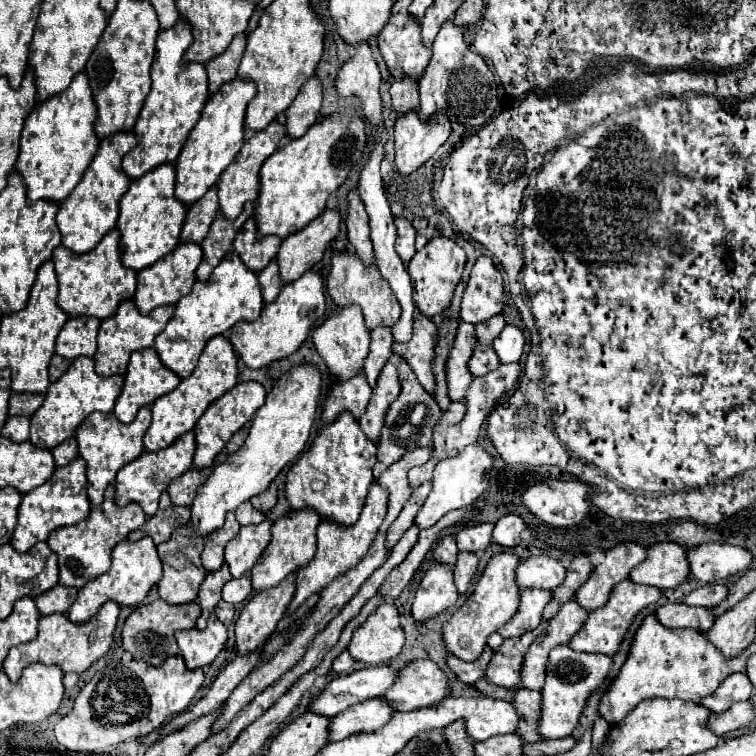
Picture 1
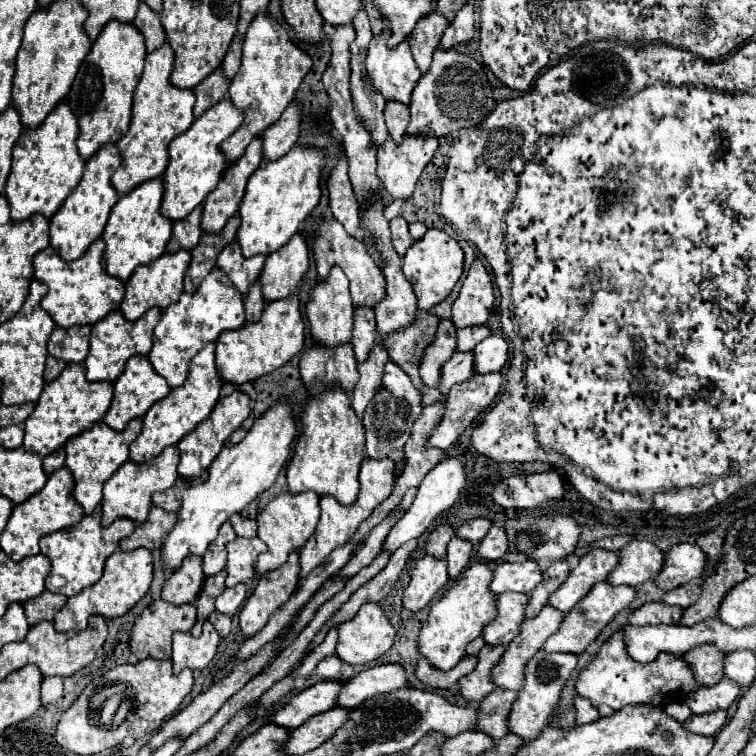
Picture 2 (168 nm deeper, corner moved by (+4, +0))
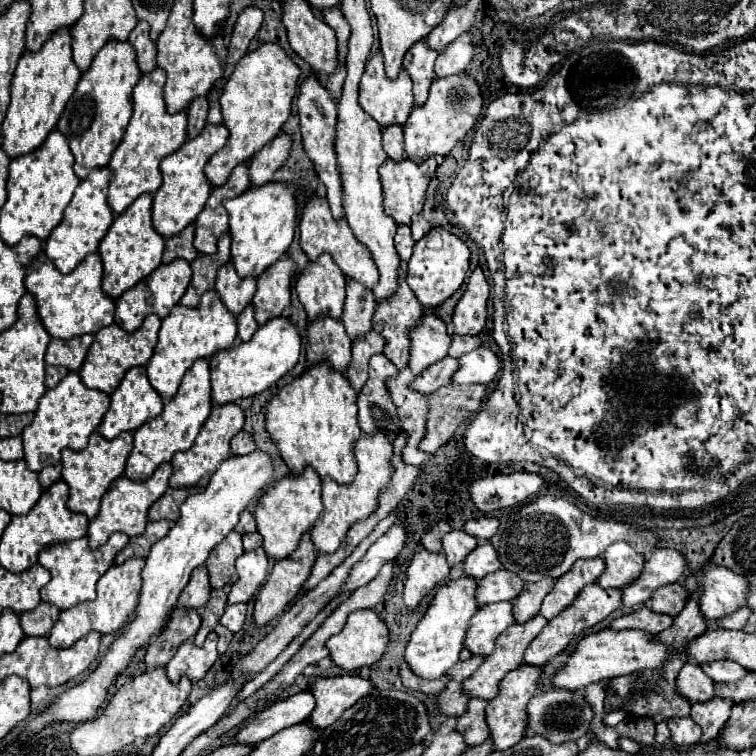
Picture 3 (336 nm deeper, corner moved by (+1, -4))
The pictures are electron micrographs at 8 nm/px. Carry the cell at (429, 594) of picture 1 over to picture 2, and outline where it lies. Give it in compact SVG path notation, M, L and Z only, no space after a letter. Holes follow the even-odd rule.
M421 557L411 571L411 581L403 593L403 605L409 611L421 611L431 603L435 593L443 589L449 581L447 563L445 559L435 557Z

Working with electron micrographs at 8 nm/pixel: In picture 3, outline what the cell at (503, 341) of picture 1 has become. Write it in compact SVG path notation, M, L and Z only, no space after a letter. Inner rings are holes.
M486 345L462 355L458 363L460 369L454 375L456 385L472 385L472 383L490 385L502 367L502 359L498 357L498 353Z

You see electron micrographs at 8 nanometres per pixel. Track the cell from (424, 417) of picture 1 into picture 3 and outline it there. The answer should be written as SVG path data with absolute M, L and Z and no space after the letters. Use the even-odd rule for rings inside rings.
M374 355L368 373L370 377L358 393L358 425L368 437L374 433L398 435L398 413L394 413L394 403L386 393L386 377L394 377L398 369L390 365L386 355Z

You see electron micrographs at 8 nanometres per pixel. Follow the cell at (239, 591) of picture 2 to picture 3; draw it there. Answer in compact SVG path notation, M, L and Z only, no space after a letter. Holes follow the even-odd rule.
M238 603L238 605L226 605L226 611L220 619L220 623L230 629L230 631L240 631L242 623L244 623L244 617L246 617L246 603Z

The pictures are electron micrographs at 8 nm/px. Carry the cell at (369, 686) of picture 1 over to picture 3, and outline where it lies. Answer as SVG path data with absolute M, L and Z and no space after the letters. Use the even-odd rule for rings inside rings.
M302 691L284 701L278 701L260 715L256 715L248 725L244 725L242 731L236 735L236 741L248 745L264 741L266 737L272 737L274 733L288 729L298 721L306 721L314 711L314 705L316 701L310 691Z

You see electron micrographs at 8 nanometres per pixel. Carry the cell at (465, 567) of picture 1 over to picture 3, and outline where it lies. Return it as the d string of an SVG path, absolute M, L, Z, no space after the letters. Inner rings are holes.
M450 531L446 533L446 537L442 539L442 545L444 545L444 555L446 555L446 561L450 565L458 565L466 559L466 555L470 551L476 549L478 541L476 537L468 535L466 531Z

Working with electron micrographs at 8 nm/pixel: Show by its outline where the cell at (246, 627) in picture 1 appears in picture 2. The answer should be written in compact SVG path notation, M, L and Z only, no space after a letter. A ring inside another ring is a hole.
M291 551L289 559L281 567L265 573L259 579L253 595L247 599L239 613L239 625L243 635L253 637L257 631L265 627L273 611L279 605L283 605L297 589L299 571L299 551Z

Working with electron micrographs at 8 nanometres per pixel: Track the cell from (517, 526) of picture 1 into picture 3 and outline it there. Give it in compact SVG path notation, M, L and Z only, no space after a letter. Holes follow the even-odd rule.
M490 541L478 545L464 561L464 571L474 579L482 579L492 571L498 571L500 567L502 563L498 561L498 553Z

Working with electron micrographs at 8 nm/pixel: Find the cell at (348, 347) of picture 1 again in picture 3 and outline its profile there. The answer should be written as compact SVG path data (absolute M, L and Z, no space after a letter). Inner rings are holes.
M328 253L316 263L310 263L296 281L296 293L310 319L322 315L342 319L342 305L346 301L346 275L334 265Z

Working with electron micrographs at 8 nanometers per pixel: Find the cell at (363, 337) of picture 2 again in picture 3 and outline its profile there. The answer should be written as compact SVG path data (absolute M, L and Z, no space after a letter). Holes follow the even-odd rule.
M348 281L342 323L352 341L356 341L358 337L364 337L368 331L372 331L374 309L376 309L376 301L374 301L372 291L362 287L362 283Z

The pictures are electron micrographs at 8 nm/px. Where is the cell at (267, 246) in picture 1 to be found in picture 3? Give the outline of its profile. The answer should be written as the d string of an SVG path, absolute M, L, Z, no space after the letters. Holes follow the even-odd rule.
M226 263L222 265L222 269L218 269L218 277L216 277L216 287L220 293L222 303L234 313L240 315L244 311L244 307L252 301L254 297L254 289L256 289L256 279L254 277L238 277L238 273L234 273L234 265Z

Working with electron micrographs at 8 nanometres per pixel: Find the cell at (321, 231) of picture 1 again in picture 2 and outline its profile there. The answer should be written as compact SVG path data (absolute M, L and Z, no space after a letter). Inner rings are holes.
M295 235L279 253L265 259L259 283L263 299L277 301L289 297L309 267L309 249L303 235Z

